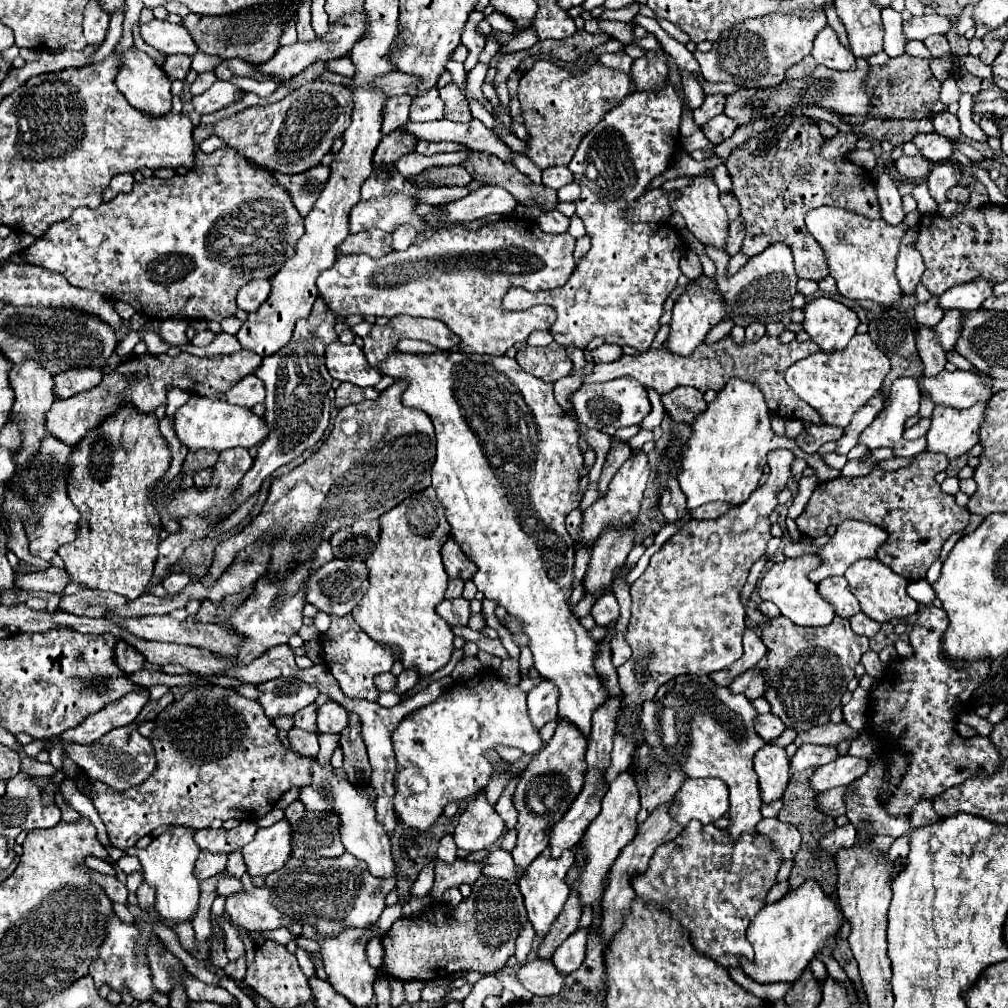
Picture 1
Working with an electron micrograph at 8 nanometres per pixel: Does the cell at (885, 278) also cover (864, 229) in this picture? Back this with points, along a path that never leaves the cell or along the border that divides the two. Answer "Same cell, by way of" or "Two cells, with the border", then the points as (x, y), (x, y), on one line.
Same cell, by way of (876, 254)

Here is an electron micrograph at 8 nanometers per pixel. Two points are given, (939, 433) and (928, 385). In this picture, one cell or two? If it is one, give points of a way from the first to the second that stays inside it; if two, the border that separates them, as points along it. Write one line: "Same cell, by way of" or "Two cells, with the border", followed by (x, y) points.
Two cells, with the border (934, 406), (942, 405), (945, 407), (953, 407), (957, 409), (968, 409), (970, 406), (973, 406), (975, 403), (978, 403), (979, 401), (986, 402)

